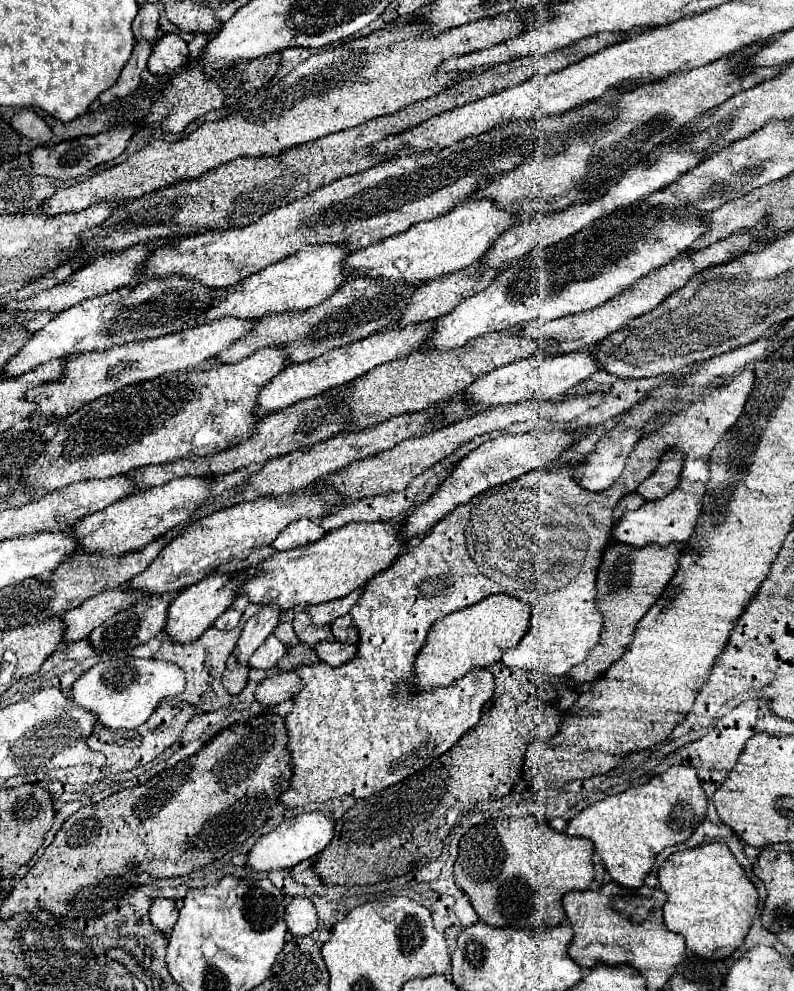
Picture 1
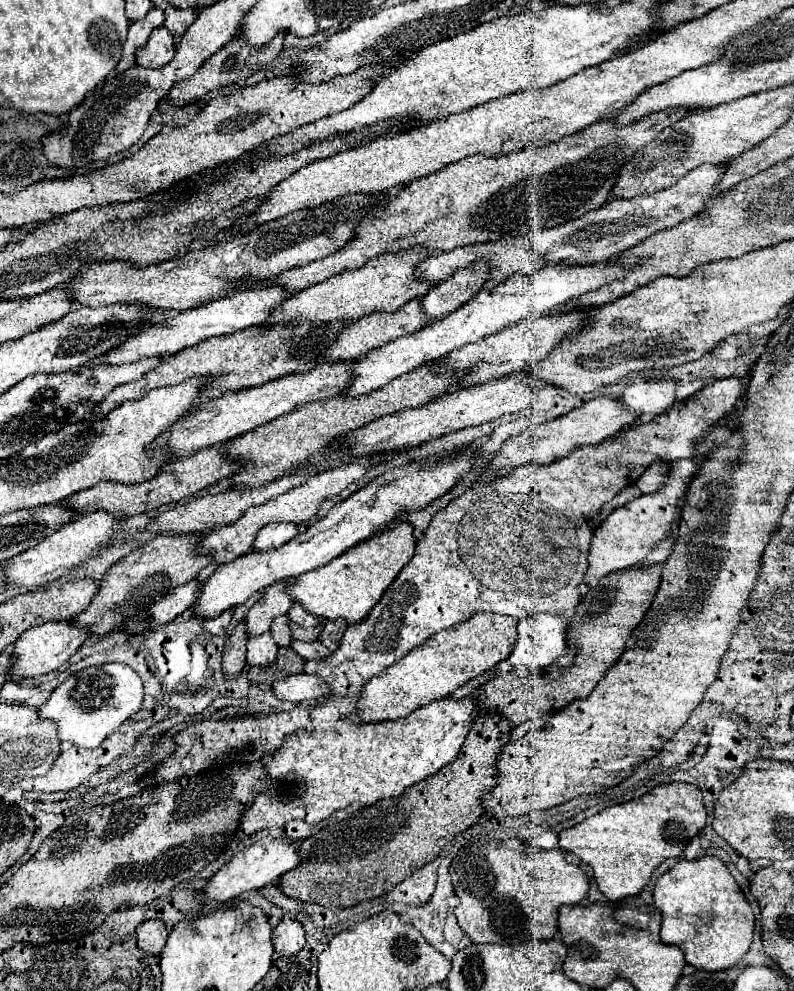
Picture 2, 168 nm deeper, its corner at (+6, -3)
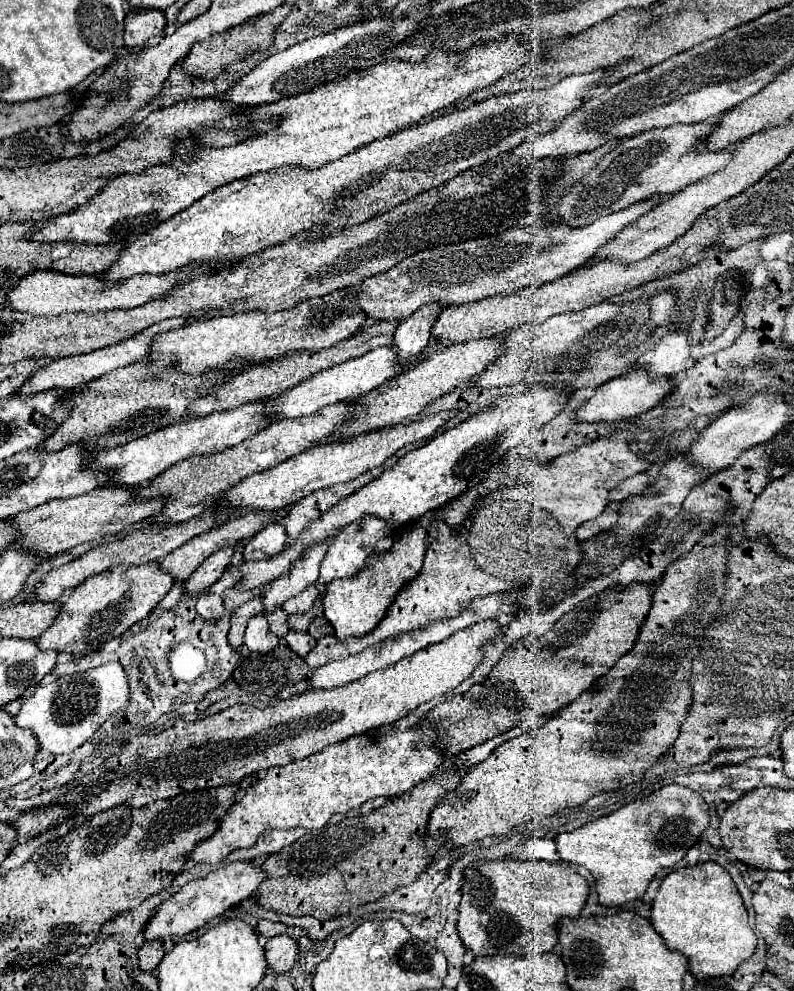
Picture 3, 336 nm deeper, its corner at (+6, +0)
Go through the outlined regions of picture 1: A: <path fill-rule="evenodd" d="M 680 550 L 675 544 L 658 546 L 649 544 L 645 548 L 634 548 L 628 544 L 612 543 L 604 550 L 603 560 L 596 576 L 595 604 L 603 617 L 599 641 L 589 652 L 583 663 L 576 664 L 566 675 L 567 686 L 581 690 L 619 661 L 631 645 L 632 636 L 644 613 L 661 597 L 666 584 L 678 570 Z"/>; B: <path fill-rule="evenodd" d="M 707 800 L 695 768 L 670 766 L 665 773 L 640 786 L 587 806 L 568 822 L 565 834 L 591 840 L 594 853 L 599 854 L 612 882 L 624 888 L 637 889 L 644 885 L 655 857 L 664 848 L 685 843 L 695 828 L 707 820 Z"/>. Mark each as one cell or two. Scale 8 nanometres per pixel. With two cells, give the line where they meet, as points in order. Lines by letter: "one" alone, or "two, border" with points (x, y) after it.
A: one
B: one

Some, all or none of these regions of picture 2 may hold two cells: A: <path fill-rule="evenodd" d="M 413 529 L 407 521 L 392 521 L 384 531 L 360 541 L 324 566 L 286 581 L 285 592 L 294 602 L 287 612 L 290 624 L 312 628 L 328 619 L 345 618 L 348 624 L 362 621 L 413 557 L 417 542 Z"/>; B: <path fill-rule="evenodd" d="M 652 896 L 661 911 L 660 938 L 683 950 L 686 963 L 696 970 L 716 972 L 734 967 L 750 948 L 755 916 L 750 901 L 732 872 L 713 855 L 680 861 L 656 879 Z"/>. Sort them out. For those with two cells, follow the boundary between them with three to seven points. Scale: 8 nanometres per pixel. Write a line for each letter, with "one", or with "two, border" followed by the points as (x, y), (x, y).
A: two, border (294, 602), (298, 602), (309, 612), (323, 616), (326, 619)
B: one

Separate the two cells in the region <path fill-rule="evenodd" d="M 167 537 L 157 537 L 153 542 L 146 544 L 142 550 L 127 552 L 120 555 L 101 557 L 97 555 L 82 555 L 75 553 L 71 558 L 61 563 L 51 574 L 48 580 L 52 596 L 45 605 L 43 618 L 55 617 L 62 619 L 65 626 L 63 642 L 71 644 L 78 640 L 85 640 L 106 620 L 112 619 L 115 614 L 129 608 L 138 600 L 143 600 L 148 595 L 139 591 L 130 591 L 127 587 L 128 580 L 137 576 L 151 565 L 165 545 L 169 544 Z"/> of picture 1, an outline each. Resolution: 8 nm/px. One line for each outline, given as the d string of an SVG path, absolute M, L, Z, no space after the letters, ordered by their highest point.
M157 537L153 542L146 544L142 550L106 557L82 555L82 553L73 554L71 558L66 559L52 572L53 574L48 580L49 588L52 589L52 596L49 597L49 601L45 605L43 618L55 617L62 619L67 610L81 606L88 598L101 595L107 590L127 586L128 580L143 572L143 569L147 569L147 566L151 565L151 562L155 560L162 548L169 544L169 541L170 539L167 537Z
M123 586L88 598L81 606L70 608L63 614L62 624L65 630L62 641L71 644L71 642L85 640L106 620L112 619L118 612L147 597L148 595L142 595L139 591L130 591L127 586Z

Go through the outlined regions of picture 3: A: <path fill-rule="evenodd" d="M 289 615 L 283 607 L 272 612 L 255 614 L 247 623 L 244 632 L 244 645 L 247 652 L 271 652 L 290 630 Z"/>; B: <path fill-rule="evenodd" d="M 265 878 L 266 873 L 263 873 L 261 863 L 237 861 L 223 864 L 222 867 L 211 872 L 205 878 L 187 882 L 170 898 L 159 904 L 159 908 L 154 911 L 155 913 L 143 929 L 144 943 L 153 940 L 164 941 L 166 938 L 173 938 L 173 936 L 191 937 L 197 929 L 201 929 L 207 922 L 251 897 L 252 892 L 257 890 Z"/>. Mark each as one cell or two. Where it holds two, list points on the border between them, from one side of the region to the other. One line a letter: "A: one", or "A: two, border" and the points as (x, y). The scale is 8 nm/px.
A: two, border (265, 614), (269, 629), (280, 640)
B: one

